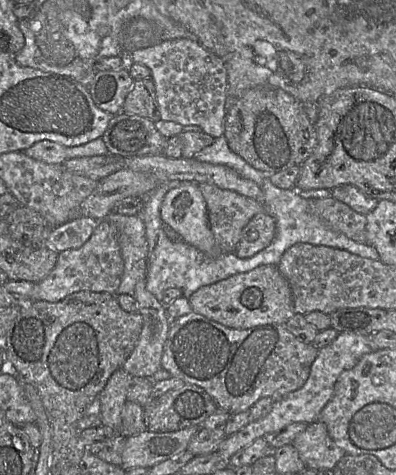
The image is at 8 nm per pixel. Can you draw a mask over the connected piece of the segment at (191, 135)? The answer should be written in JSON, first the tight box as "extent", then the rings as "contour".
{"extent":[163,131,215,159],"contour":[[[203,131],[183,132],[167,140],[163,155],[172,159],[193,159],[214,140],[215,138]]]}

